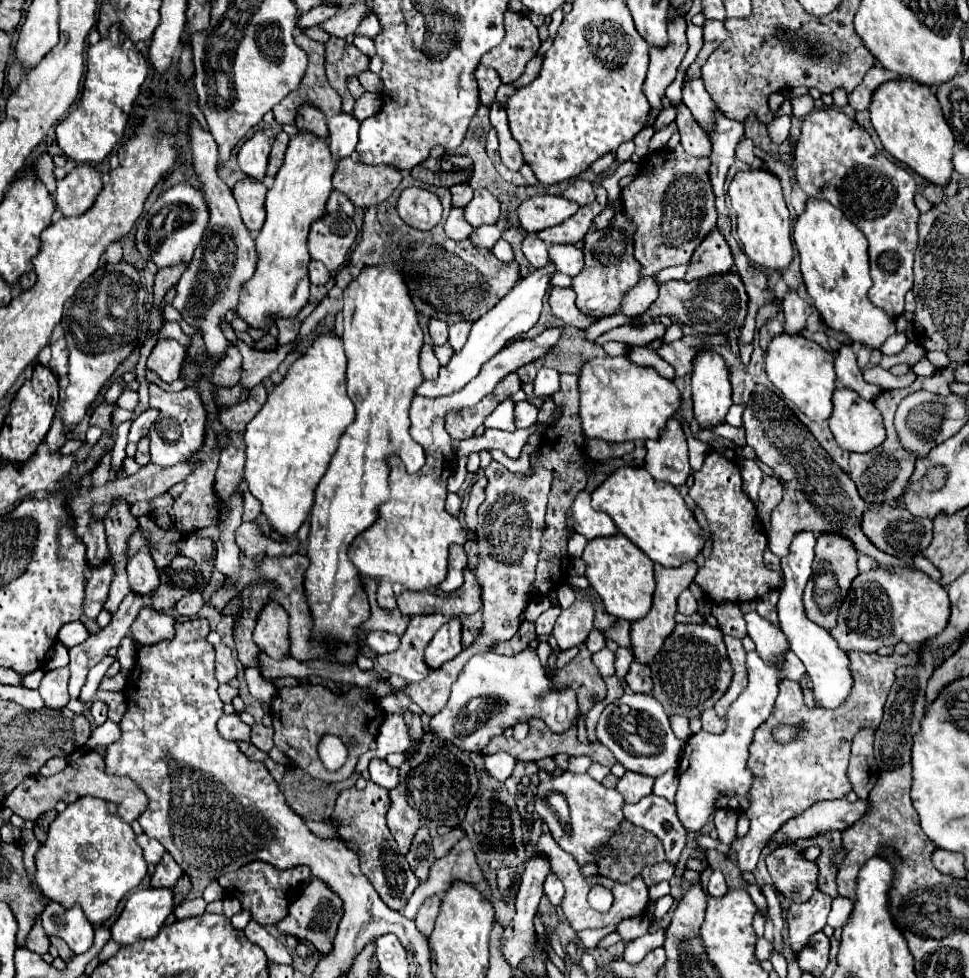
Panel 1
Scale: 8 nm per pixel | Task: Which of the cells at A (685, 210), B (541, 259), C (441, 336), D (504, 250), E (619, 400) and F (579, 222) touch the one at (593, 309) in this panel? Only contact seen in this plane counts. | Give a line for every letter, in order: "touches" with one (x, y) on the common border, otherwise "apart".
A: touches (633, 242)
B: apart
C: apart
D: apart
E: apart
F: touches (585, 235)

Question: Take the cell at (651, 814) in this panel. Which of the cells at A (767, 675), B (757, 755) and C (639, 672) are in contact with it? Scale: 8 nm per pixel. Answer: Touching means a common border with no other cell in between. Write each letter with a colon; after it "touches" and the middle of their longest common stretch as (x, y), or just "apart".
A: touches (679, 819)
B: apart
C: apart

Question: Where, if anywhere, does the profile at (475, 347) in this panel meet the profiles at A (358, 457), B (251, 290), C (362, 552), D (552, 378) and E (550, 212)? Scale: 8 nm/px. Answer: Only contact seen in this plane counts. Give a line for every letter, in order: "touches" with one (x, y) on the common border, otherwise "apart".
A: touches (417, 387)
B: apart
C: touches (467, 382)
D: apart
E: apart

